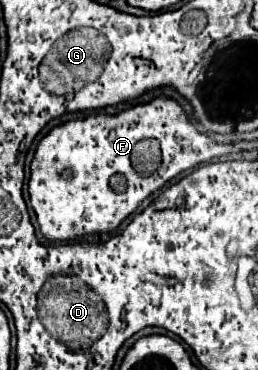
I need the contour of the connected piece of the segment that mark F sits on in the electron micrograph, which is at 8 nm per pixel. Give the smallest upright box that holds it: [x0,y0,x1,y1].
[29,98,229,242]

